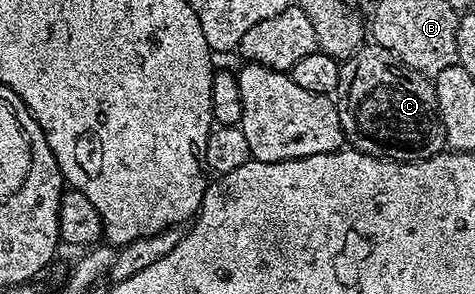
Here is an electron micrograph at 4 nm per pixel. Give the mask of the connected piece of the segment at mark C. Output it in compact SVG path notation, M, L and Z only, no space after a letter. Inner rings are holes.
M364 43L352 57L340 64L333 100L339 112L346 144L358 153L367 153L370 157L385 161L424 161L447 149L434 80L401 63L401 59L397 59L397 55L385 47Z

